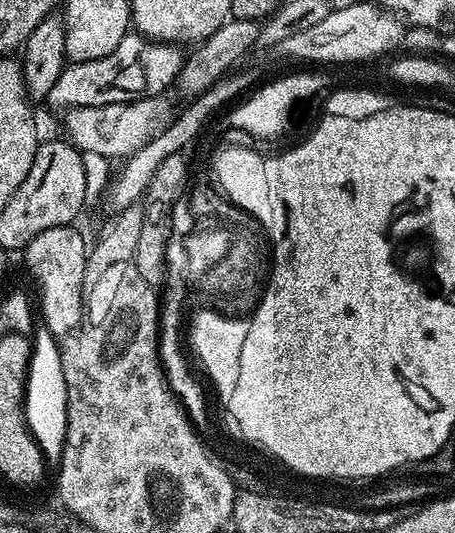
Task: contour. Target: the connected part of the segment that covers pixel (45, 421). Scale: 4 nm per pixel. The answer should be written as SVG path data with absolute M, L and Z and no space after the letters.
M43 325L35 328L32 337L29 374L26 376L25 417L47 464L52 467L61 464L67 435L67 384L64 381L61 346L54 334Z

